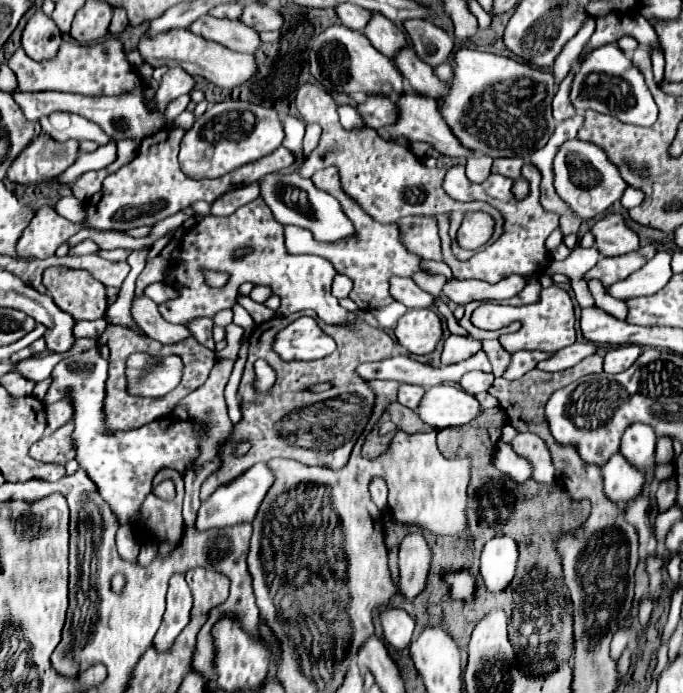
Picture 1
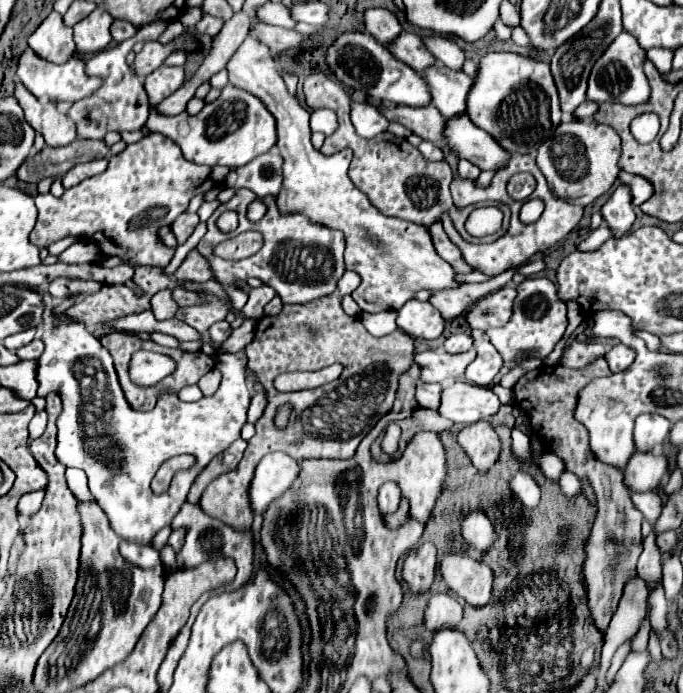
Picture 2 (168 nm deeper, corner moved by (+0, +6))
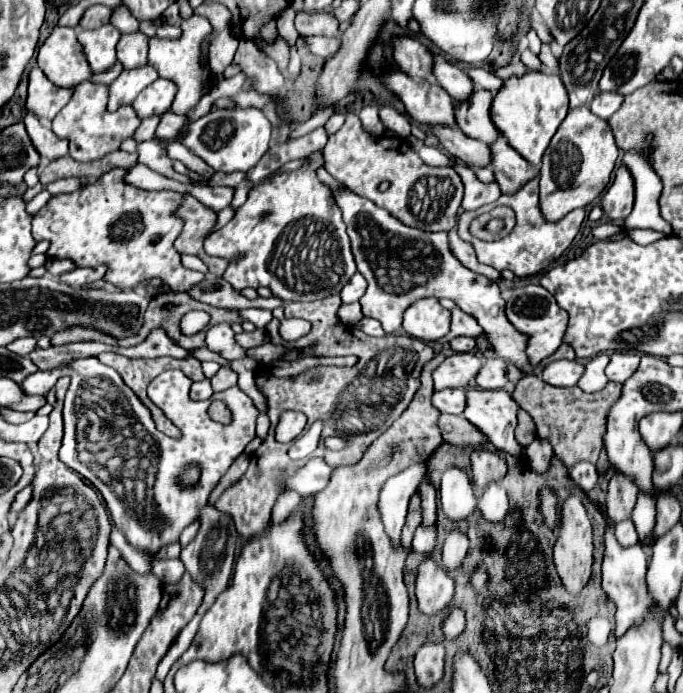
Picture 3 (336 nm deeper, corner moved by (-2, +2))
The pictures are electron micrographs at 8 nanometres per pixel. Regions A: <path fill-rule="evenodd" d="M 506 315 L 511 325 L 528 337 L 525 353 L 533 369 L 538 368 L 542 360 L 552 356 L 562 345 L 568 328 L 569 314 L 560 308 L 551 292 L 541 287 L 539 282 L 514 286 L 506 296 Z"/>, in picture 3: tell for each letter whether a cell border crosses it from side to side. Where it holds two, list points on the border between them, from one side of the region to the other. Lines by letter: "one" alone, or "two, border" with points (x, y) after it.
A: one

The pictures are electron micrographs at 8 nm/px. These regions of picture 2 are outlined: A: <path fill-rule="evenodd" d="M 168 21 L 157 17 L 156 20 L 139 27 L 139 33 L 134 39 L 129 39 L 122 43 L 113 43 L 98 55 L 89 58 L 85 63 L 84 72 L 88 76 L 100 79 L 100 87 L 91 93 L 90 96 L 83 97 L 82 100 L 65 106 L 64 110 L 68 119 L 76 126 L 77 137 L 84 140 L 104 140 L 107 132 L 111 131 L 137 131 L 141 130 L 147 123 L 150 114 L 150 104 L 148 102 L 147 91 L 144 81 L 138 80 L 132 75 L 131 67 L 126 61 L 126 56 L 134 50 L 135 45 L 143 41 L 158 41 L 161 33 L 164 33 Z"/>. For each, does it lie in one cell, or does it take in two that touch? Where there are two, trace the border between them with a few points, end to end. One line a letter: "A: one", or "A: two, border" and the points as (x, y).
A: one

